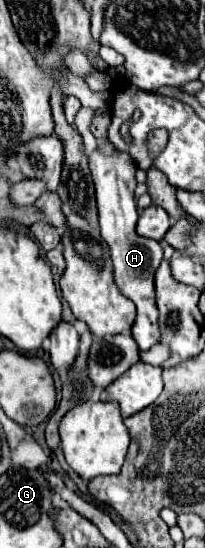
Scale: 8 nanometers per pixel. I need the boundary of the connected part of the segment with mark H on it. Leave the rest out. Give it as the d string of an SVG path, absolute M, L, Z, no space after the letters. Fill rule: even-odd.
M98 150L90 156L90 172L96 186L96 202L98 202L98 218L102 238L110 248L110 258L114 264L114 278L124 296L128 296L136 304L136 320L132 324L132 338L136 340L140 350L148 350L158 344L158 308L154 302L154 274L162 260L162 248L156 240L146 240L136 234L134 226L138 220L136 200L134 200L134 162L128 154L118 152L116 158L106 158Z

